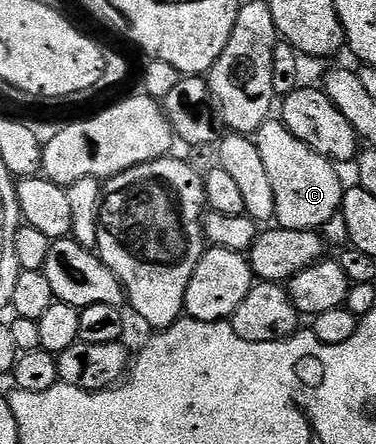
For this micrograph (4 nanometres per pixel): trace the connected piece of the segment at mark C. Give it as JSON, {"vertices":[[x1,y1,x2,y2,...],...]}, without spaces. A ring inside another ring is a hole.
{"vertices":[[279,119,265,122,253,140,257,151,261,151,265,171,273,183,278,228,322,230,323,224,340,212,343,203,345,185,339,182,339,173,335,170,338,168,328,158,301,143,301,139,290,133]]}

